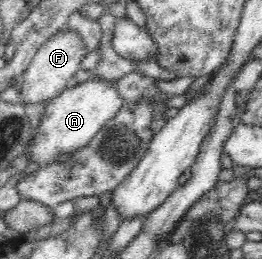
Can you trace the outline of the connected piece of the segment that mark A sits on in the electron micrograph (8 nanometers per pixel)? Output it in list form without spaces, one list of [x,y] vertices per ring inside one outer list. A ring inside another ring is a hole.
[[[90,75],[84,82],[67,88],[46,105],[44,116],[32,141],[27,143],[32,162],[43,166],[54,163],[59,154],[70,154],[88,146],[96,135],[120,113],[124,100],[112,80]]]

